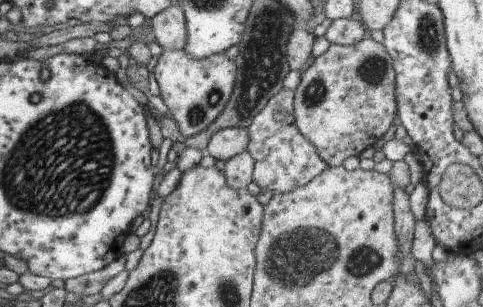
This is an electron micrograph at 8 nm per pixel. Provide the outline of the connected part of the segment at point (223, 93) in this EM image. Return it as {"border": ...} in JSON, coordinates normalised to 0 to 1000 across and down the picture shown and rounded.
{"border":[[[337,166],[319,192],[317,244],[329,316],[356,375],[354,404],[371,440],[389,450],[429,420],[462,362],[487,270],[487,202],[462,173],[433,179],[429,192],[395,192],[383,166]]]}

